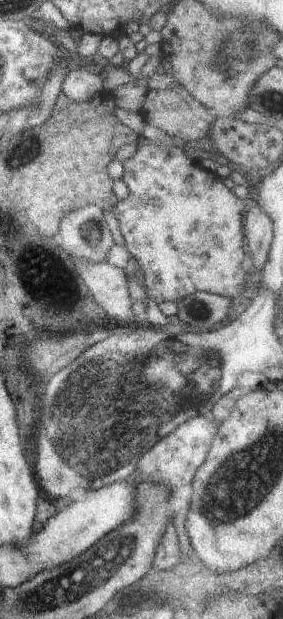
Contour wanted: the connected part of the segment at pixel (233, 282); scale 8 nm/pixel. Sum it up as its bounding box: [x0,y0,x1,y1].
[112,141,249,304]

